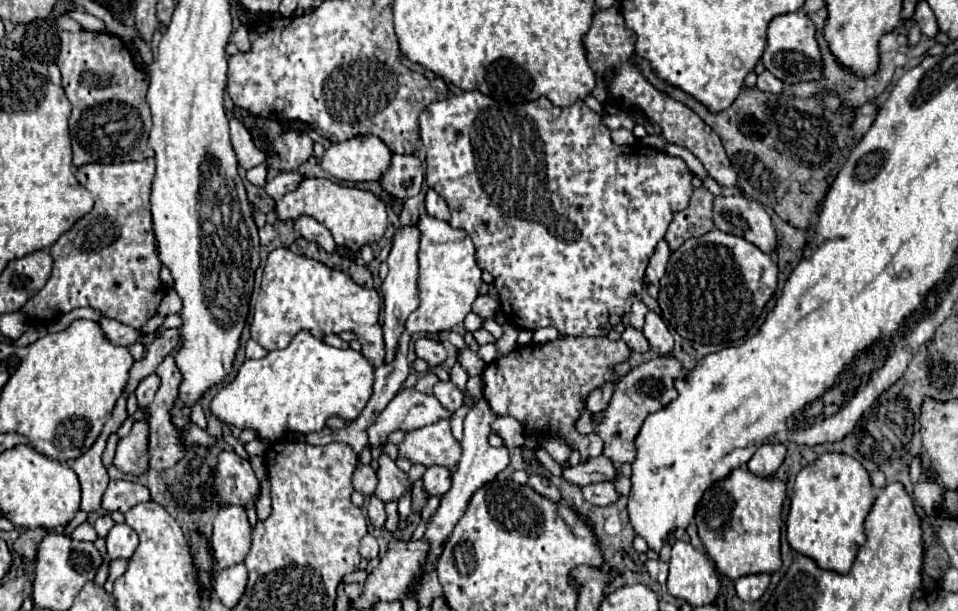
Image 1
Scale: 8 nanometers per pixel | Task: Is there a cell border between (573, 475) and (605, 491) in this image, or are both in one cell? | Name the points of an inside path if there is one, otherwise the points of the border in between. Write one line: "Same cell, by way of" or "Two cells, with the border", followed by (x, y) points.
Two cells, with the border (581, 487), (586, 486), (587, 484), (594, 484), (597, 482), (613, 481)

